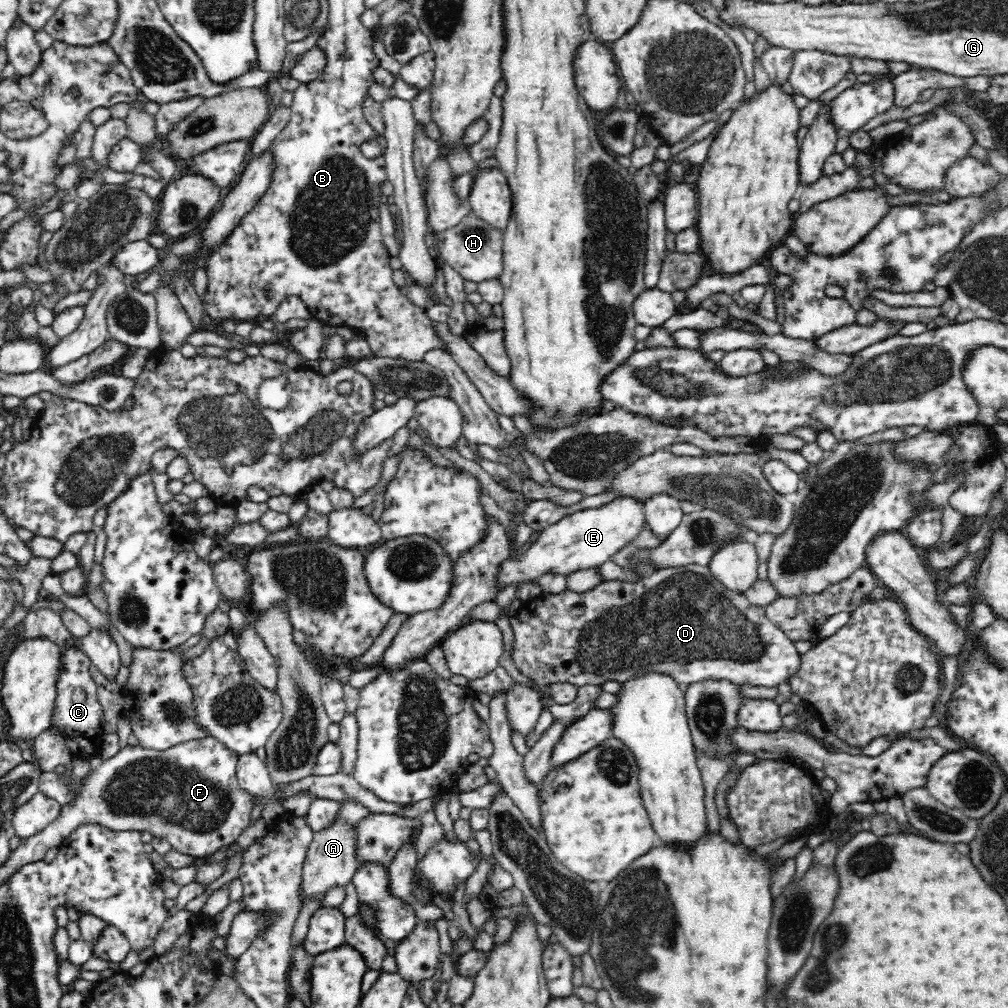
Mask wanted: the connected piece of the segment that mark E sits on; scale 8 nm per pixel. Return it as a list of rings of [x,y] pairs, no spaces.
[[[620,497],[603,507],[587,508],[562,517],[558,522],[541,530],[534,542],[529,542],[514,556],[509,554],[503,559],[491,581],[491,598],[495,601],[498,593],[506,586],[516,590],[524,584],[537,584],[544,574],[559,574],[567,579],[582,570],[600,568],[611,560],[628,538],[636,534],[644,520],[642,502],[632,497]]]

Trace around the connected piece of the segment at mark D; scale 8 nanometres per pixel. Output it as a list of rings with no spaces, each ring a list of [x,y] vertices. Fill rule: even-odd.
[[[688,564],[680,567],[664,568],[650,576],[644,578],[640,582],[620,581],[613,579],[601,581],[596,584],[590,591],[576,592],[574,589],[562,590],[560,594],[544,594],[532,600],[526,600],[519,607],[517,613],[510,617],[512,629],[514,630],[515,642],[513,644],[513,662],[518,668],[520,674],[524,674],[526,678],[530,678],[536,685],[548,685],[549,683],[572,683],[582,687],[584,685],[600,686],[606,680],[614,680],[618,684],[624,680],[628,680],[634,672],[642,672],[644,668],[653,670],[654,672],[669,672],[680,684],[680,686],[688,686],[696,680],[710,680],[710,678],[729,678],[734,682],[750,686],[764,686],[768,688],[777,687],[779,684],[789,683],[793,676],[802,666],[802,654],[798,652],[795,641],[790,640],[782,629],[766,617],[763,607],[752,605],[744,595],[729,592],[722,584],[710,575],[707,566],[700,564]]]

